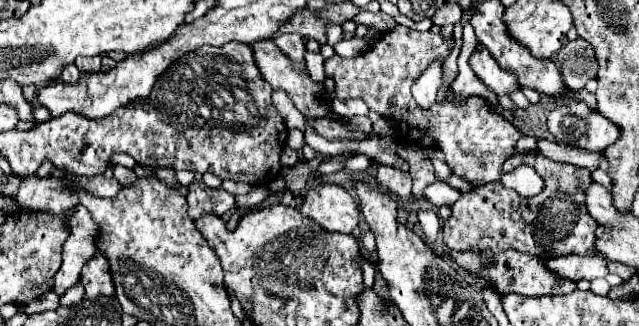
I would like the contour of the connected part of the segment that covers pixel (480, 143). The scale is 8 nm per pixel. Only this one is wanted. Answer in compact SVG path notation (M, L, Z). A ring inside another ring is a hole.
M396 25L392 31L382 33L374 43L370 43L364 53L360 53L360 55L356 55L352 59L342 59L340 55L334 55L334 57L326 59L324 61L324 69L326 69L326 75L332 77L334 83L336 83L336 89L334 89L336 97L340 97L340 99L362 99L370 107L370 111L374 111L380 117L386 117L388 121L392 121L396 125L398 137L404 139L404 141L418 143L422 137L430 137L434 141L436 149L440 149L444 153L448 167L456 175L472 181L476 187L484 185L484 183L500 181L500 177L504 175L502 165L516 151L516 143L522 137L522 131L518 127L508 123L502 115L492 113L488 103L482 97L472 95L472 97L468 97L468 99L464 99L460 103L454 103L452 87L446 89L446 101L444 103L434 103L430 109L422 109L412 99L412 93L410 93L412 83L424 73L424 69L432 61L436 61L436 59L446 61L446 57L452 53L452 49L454 49L454 37L444 39L444 37L428 33L428 31L422 33L422 31L404 27L404 25Z

